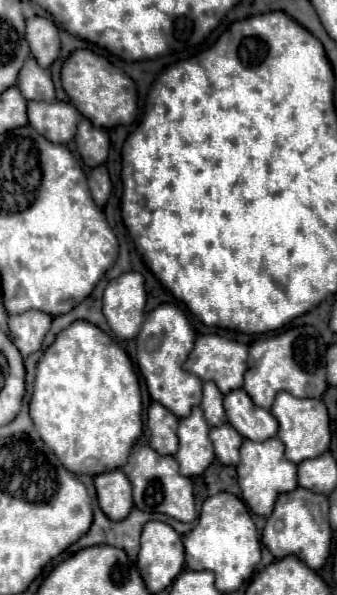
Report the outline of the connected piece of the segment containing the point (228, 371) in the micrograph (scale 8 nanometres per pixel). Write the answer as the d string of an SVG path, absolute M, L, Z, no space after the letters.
M204 334L194 342L194 350L184 362L184 370L196 374L202 380L212 380L228 394L242 386L246 370L248 346L228 340L218 334Z

